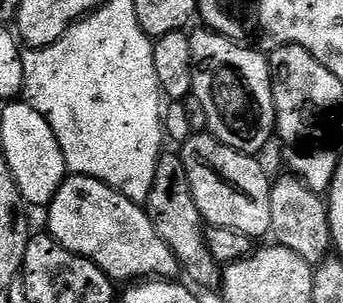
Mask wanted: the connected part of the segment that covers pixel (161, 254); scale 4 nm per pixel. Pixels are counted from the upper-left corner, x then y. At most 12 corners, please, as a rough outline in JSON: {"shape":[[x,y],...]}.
{"shape":[[68,174],[49,234],[112,281],[171,281],[146,210]]}

